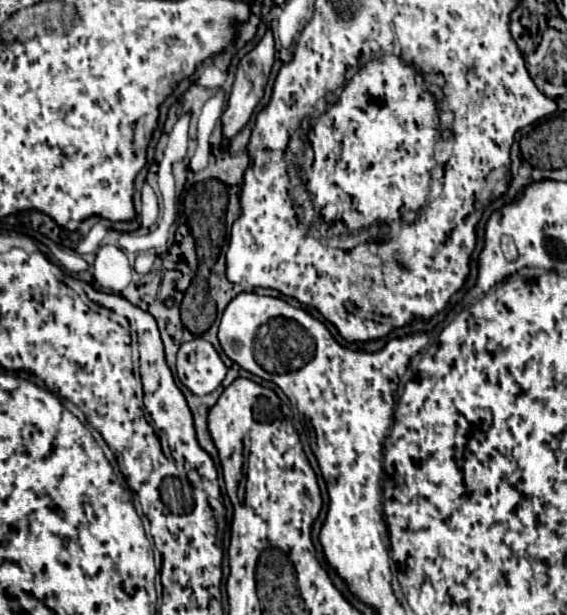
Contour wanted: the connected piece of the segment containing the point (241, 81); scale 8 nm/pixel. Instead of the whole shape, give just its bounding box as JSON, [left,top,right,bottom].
[223,30,275,144]

